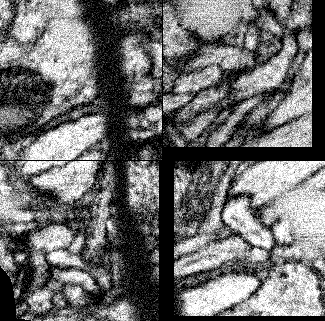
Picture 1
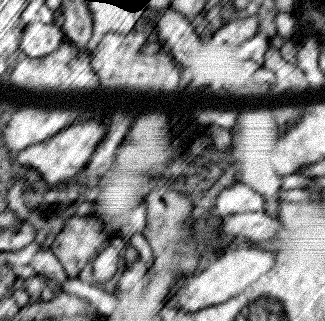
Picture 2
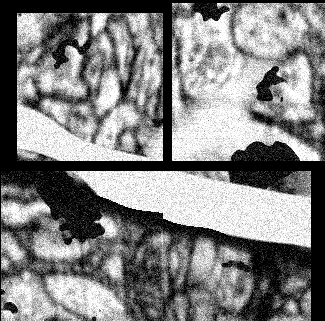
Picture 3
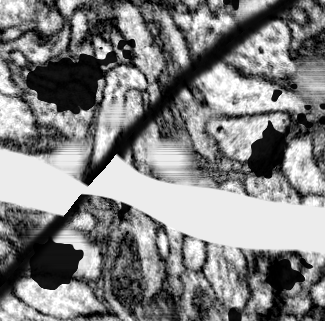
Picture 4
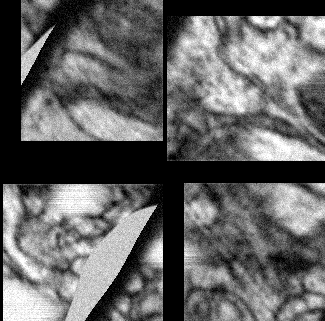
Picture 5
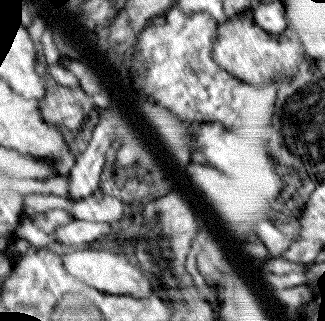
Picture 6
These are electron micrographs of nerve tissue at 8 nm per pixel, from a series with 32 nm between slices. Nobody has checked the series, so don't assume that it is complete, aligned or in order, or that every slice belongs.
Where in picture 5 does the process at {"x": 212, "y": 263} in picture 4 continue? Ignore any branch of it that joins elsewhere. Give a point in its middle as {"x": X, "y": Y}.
{"x": 264, "y": 302}

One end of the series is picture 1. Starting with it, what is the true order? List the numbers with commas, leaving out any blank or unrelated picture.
1, 5, 2, 6, 3, 4

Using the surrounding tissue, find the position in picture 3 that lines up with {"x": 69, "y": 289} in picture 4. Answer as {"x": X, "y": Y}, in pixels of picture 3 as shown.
{"x": 95, "y": 289}

